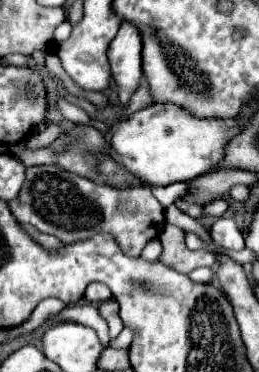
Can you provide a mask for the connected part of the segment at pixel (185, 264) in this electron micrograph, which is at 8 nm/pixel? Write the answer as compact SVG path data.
M165 224L165 232L159 236L163 244L163 254L161 262L181 274L189 274L191 270L199 266L213 266L215 264L215 254L207 250L189 250L183 240L183 230L171 224Z

